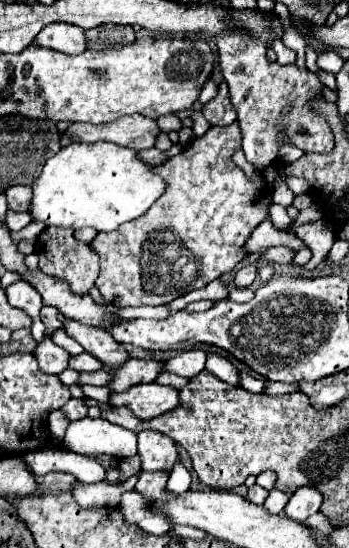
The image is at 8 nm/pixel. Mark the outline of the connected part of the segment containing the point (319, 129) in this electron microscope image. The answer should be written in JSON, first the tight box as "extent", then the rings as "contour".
{"extent":[216,30,332,168],"contour":[[[244,30],[222,32],[216,38],[216,44],[224,80],[230,88],[230,100],[238,112],[238,124],[242,128],[242,150],[254,168],[264,168],[264,164],[268,166],[278,158],[280,132],[284,132],[290,138],[290,144],[298,146],[302,152],[332,152],[332,130],[312,106],[312,100],[322,96],[324,86],[314,72],[268,62],[268,46]]]}

